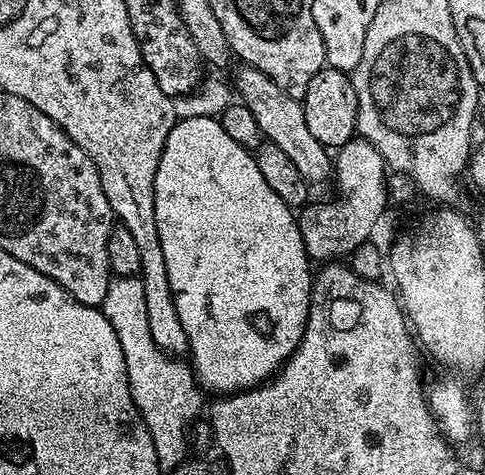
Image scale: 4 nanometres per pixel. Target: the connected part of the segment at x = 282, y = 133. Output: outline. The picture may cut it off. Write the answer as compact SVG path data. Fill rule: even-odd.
M242 64L241 70L237 73L237 85L235 81L235 93L241 104L247 107L248 111L255 117L258 124L260 136L268 144L279 147L279 151L287 154L287 159L295 163L295 171L310 183L316 181L330 180L331 177L331 153L324 145L320 145L311 135L311 130L307 128L307 115L304 104L298 98L287 95L283 87L278 87L276 83L271 83L263 71L252 69L251 66Z

